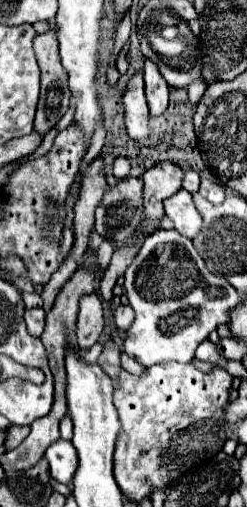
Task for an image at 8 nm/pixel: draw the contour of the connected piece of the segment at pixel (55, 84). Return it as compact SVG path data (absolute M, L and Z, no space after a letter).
M48 31L34 39L34 53L42 73L42 89L34 119L34 131L44 137L58 125L62 115L68 111L70 87L66 69L60 63L58 39L54 31Z

